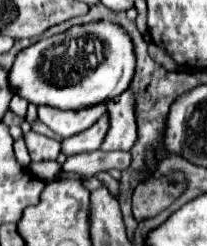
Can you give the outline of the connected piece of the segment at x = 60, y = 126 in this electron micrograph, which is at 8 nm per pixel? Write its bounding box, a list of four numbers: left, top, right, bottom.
[39,104,107,138]

